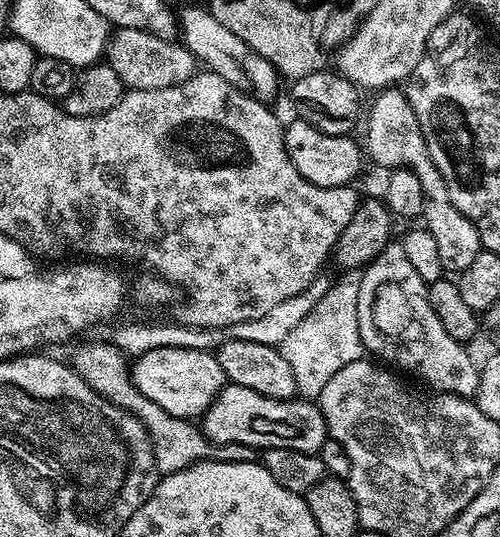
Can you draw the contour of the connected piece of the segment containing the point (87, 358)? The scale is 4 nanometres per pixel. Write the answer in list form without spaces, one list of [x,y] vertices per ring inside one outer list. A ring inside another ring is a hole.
[[[108,340],[93,341],[90,345],[81,345],[77,349],[77,354],[71,360],[71,368],[77,372],[83,380],[103,399],[107,399],[118,409],[126,409],[131,415],[135,415],[143,423],[143,427],[147,431],[147,435],[153,444],[153,454],[157,460],[158,474],[164,475],[174,473],[180,469],[186,469],[187,466],[193,465],[196,461],[226,461],[227,463],[251,463],[257,461],[259,457],[258,450],[252,449],[250,445],[243,443],[215,443],[208,441],[200,428],[188,417],[176,417],[167,411],[163,411],[163,407],[159,407],[159,403],[151,403],[151,399],[147,399],[147,395],[143,395],[143,391],[139,391],[139,387],[135,387],[133,375],[131,372],[130,362],[124,353],[117,349]]]

